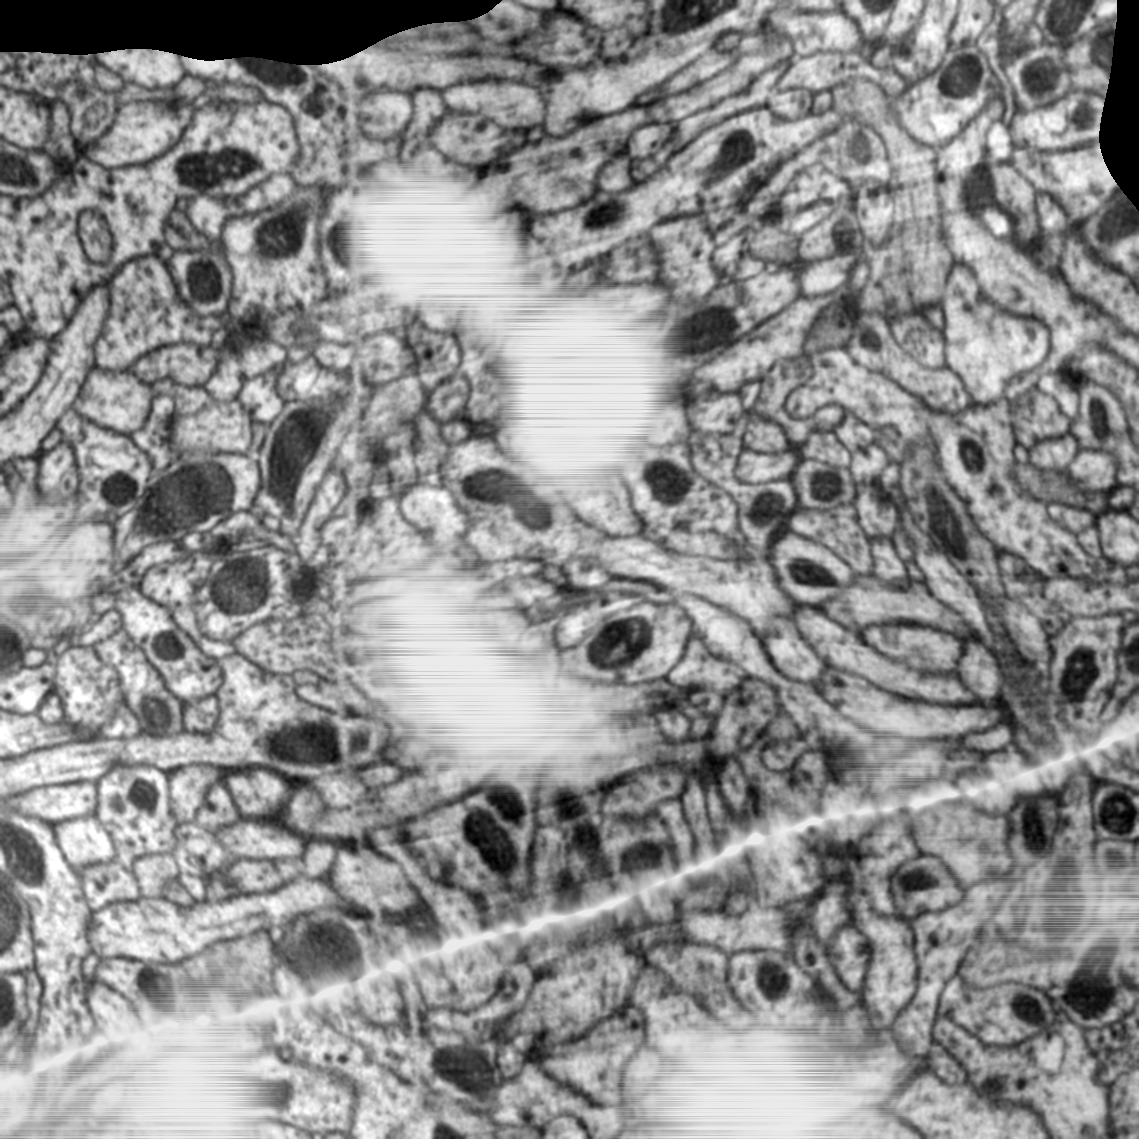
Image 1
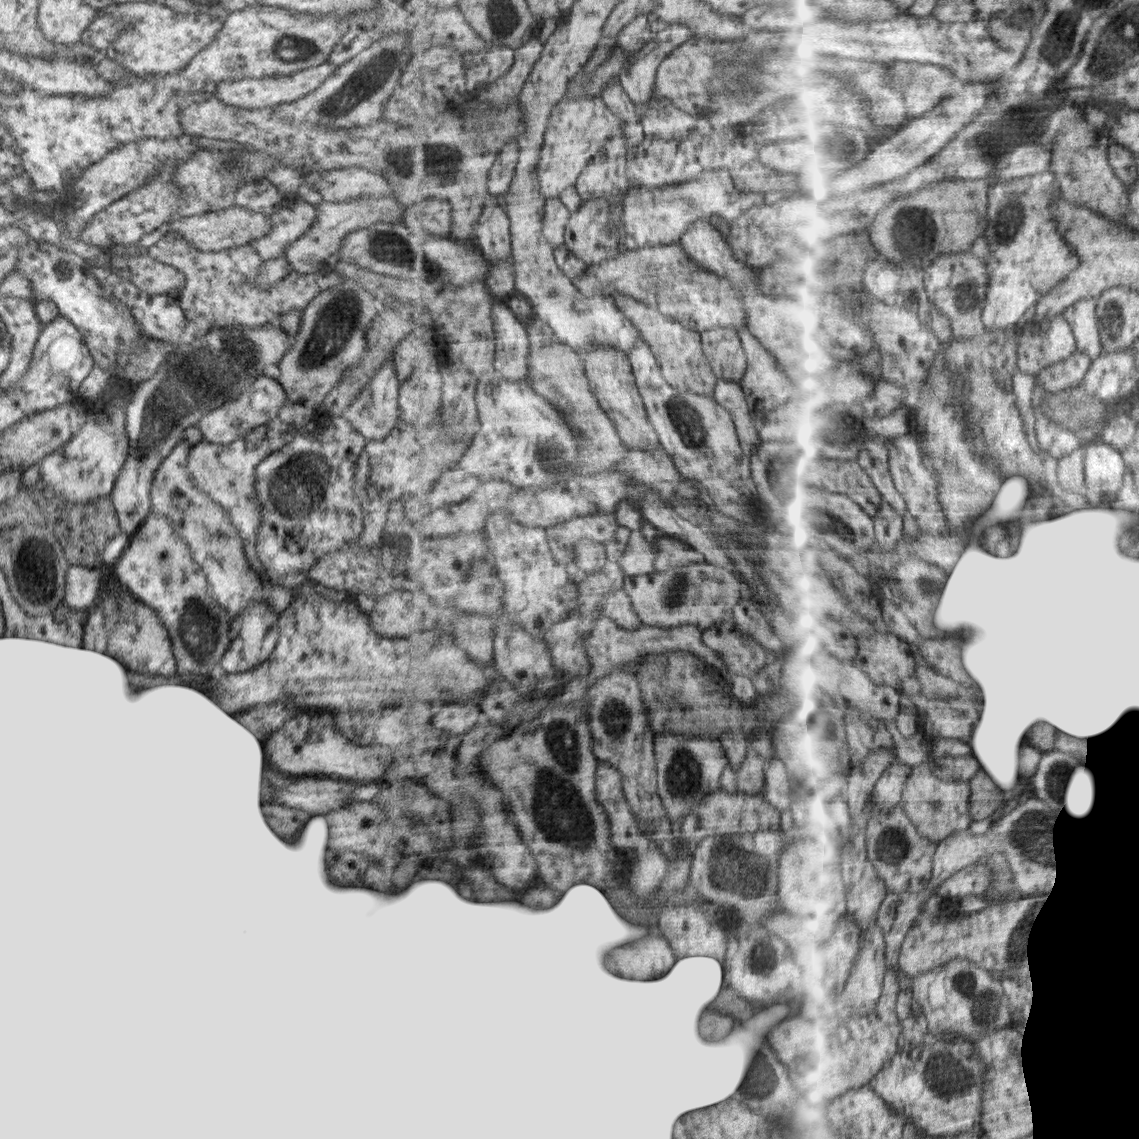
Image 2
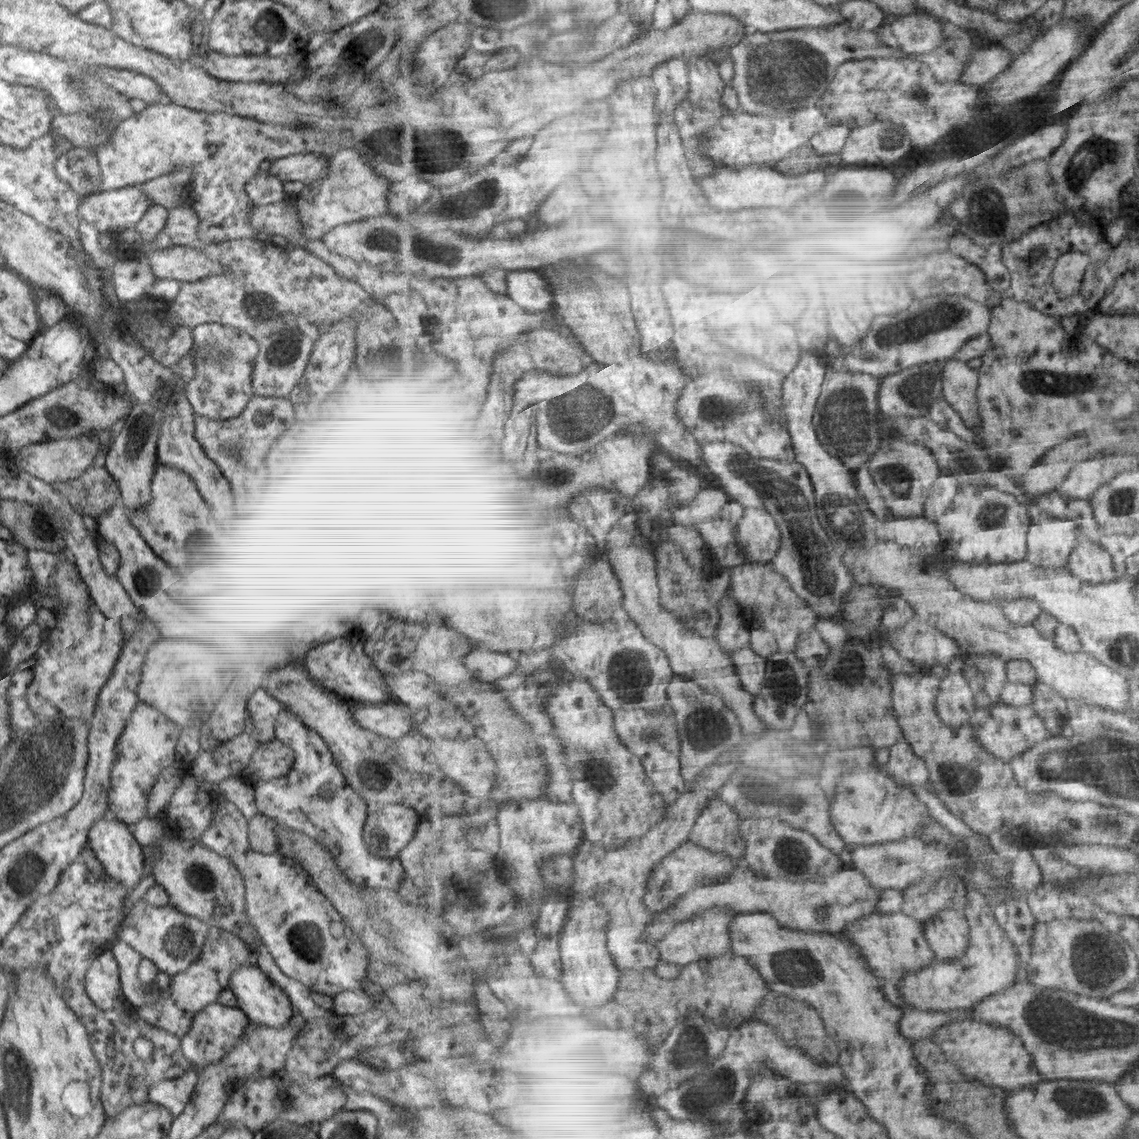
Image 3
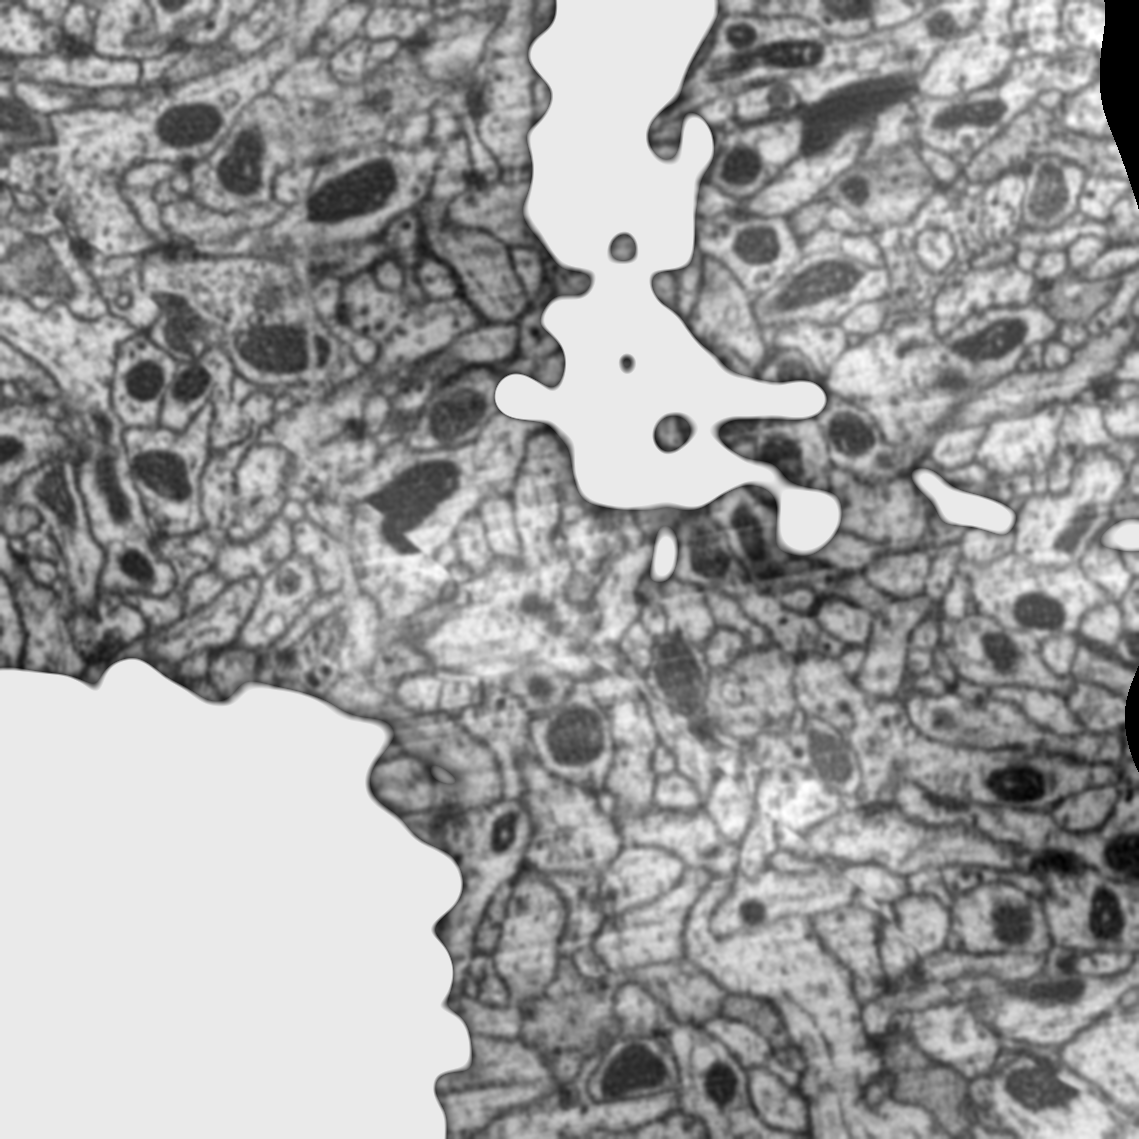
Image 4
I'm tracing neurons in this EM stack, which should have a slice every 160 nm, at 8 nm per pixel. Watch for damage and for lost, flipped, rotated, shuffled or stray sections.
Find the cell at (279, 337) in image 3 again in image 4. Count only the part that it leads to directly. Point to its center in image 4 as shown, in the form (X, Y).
(193, 382)

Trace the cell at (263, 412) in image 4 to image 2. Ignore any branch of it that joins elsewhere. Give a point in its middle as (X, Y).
(374, 413)

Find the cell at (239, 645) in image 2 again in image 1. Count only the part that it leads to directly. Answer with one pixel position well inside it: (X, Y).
(199, 715)

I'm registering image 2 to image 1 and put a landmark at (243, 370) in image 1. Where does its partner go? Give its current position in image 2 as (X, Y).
(285, 232)

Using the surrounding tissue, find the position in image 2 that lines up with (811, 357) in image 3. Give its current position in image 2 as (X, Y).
(752, 416)

